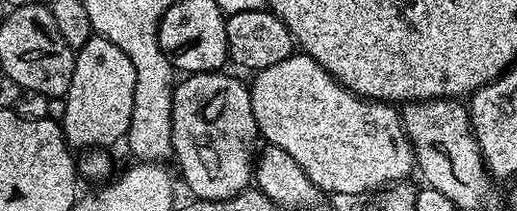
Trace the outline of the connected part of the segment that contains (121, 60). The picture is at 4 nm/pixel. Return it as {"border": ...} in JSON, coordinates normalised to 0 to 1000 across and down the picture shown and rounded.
{"border":[[[178,166],[143,270],[145,313],[139,303],[133,327],[130,455],[122,488],[122,645],[139,711],[199,716],[221,668],[236,673],[244,654],[265,355],[250,261],[242,261],[226,204],[190,166]]]}

